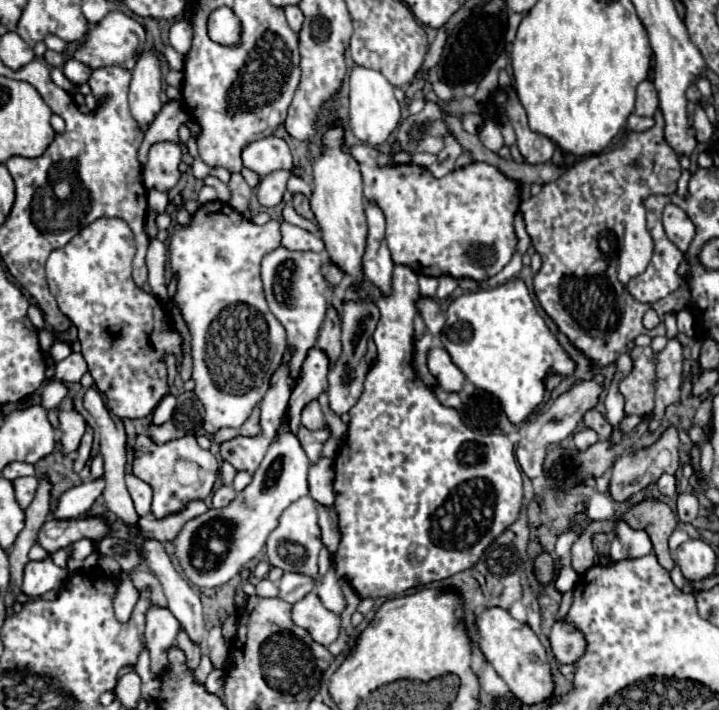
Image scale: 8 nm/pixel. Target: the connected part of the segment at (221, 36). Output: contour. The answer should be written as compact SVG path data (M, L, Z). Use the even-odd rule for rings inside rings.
M218 8L208 18L208 34L218 44L236 44L240 40L240 22L230 8Z

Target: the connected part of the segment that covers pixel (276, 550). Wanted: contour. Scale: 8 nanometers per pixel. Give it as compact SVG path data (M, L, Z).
M310 496L298 498L292 502L280 516L278 528L268 536L266 542L266 554L272 566L282 568L284 572L296 572L296 574L310 574L310 578L320 580L318 574L318 552L322 548L320 540L320 526L318 526L318 514L316 514L316 502Z

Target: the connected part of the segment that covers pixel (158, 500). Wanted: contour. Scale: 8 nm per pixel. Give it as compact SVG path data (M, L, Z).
M144 436L144 440L138 440L134 448L132 474L152 486L154 518L166 518L182 510L186 502L204 500L212 494L212 486L218 478L218 462L210 450L202 450L196 444L194 436L184 436L178 440L170 440L166 444L156 444L148 436Z

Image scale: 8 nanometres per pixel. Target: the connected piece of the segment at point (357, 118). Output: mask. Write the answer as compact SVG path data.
M356 66L349 76L350 128L354 136L368 144L380 146L390 138L400 122L400 104L394 98L394 86L376 70Z

